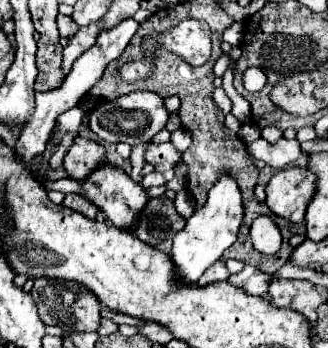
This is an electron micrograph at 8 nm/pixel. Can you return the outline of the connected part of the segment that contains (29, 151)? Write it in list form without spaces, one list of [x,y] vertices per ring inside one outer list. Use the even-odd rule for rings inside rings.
[[[128,18],[128,20],[120,22],[116,28],[106,30],[106,32],[100,32],[96,44],[94,44],[90,50],[86,50],[86,52],[72,64],[72,70],[68,72],[68,76],[66,76],[66,80],[64,80],[64,84],[62,84],[60,88],[56,88],[56,90],[52,90],[52,92],[36,92],[36,106],[34,106],[32,120],[28,120],[26,128],[22,130],[22,134],[20,134],[20,138],[18,138],[18,144],[16,144],[16,148],[22,150],[22,156],[24,156],[26,162],[30,162],[34,156],[38,156],[38,154],[46,148],[48,134],[50,134],[52,128],[54,128],[54,120],[56,120],[62,112],[74,108],[74,106],[84,98],[86,93],[101,79],[104,70],[106,70],[106,66],[108,66],[112,60],[119,58],[124,52],[124,48],[128,46],[128,42],[132,40],[132,36],[136,34],[138,26],[140,26],[140,24],[138,24],[136,20]]]

